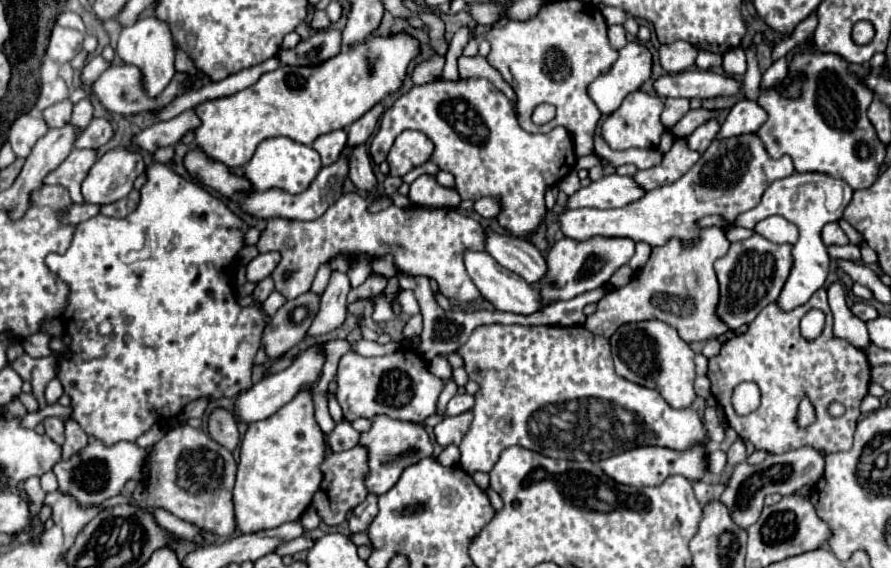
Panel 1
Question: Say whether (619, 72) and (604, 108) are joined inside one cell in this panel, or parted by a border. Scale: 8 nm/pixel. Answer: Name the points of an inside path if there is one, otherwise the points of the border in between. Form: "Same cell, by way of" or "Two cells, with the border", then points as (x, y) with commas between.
Same cell, by way of (609, 90)

